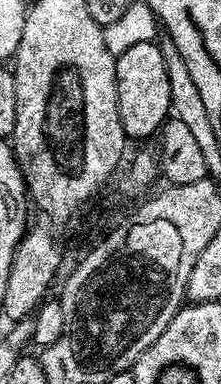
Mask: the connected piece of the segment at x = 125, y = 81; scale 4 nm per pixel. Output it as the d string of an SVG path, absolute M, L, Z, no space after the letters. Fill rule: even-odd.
M157 42L132 45L132 49L127 49L123 55L115 58L114 64L120 125L124 125L127 140L146 139L149 135L157 136L162 130L162 124L171 118L168 69L161 46Z

